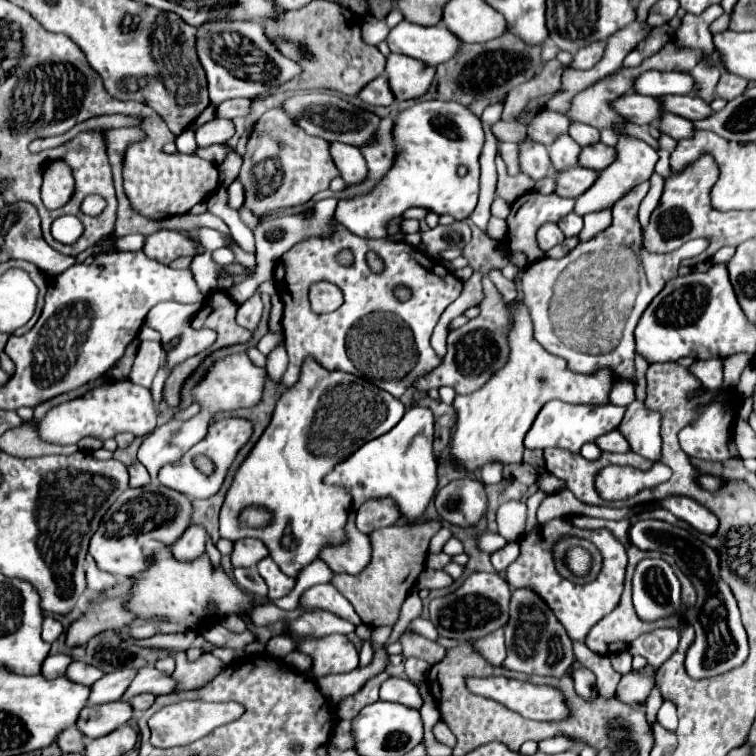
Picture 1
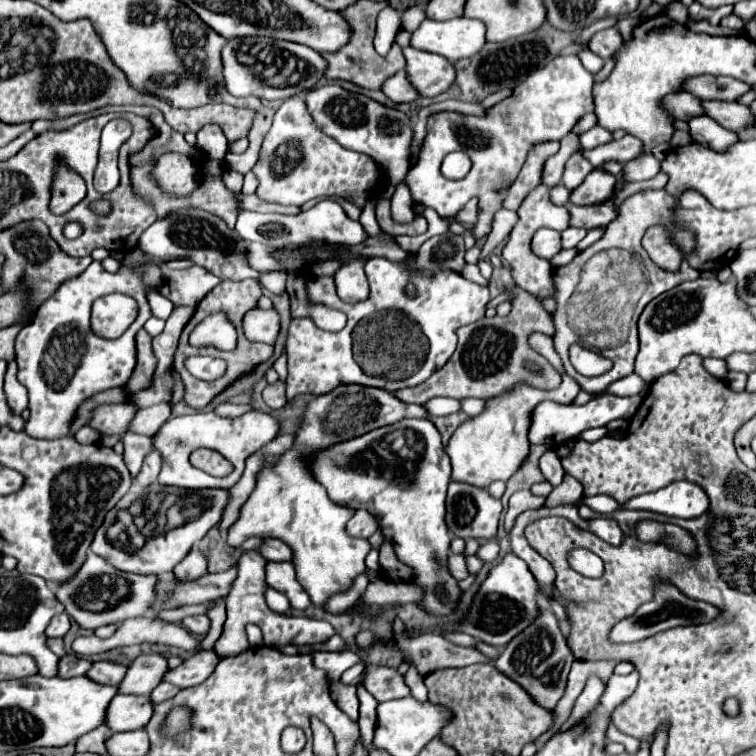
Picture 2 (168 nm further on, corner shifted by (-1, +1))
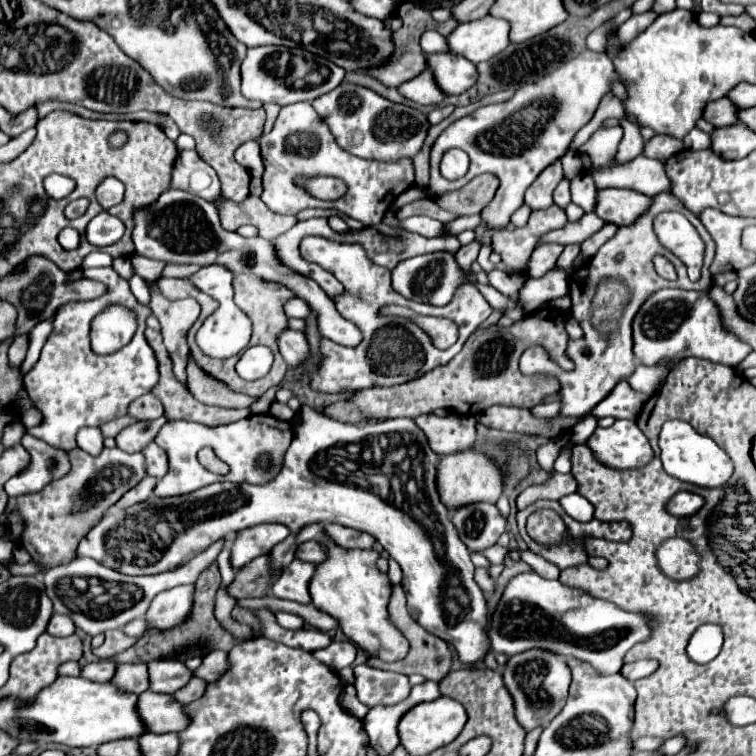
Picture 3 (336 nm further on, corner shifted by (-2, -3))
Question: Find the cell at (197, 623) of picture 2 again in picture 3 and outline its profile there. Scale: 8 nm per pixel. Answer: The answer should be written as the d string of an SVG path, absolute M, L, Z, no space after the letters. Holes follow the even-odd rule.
M194 584L178 586L158 594L146 614L150 628L164 630L174 628L174 624L182 624L182 620L190 616L190 600L194 600Z

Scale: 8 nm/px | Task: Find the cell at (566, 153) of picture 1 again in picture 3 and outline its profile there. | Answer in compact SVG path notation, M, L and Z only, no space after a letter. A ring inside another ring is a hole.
M582 172L570 180L572 202L578 204L584 212L592 212L596 204L596 184L588 172Z

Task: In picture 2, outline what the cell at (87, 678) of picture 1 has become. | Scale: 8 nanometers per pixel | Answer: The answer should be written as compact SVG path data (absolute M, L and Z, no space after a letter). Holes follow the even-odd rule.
M95 662L93 668L87 672L87 676L95 682L109 684L109 686L119 686L121 680L125 678L129 666L125 664L113 664L113 662Z

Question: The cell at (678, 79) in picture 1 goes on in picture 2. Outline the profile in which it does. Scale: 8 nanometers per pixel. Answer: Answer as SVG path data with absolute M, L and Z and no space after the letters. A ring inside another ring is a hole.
M697 76L685 84L685 90L693 92L699 100L725 100L735 102L745 92L751 90L749 84L737 80L737 78L725 78L725 76Z

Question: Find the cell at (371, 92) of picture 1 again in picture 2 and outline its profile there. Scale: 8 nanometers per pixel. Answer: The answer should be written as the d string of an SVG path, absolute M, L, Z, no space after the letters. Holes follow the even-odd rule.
M401 70L395 76L391 76L385 84L383 84L383 92L393 100L393 102L413 102L419 98L419 92L411 86L407 72Z

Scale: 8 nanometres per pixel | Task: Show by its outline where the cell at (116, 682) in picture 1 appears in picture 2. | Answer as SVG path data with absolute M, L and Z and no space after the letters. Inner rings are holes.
M147 654L139 656L131 662L125 680L117 686L119 694L145 694L149 696L153 688L157 688L167 674L169 664L167 658L161 654Z

